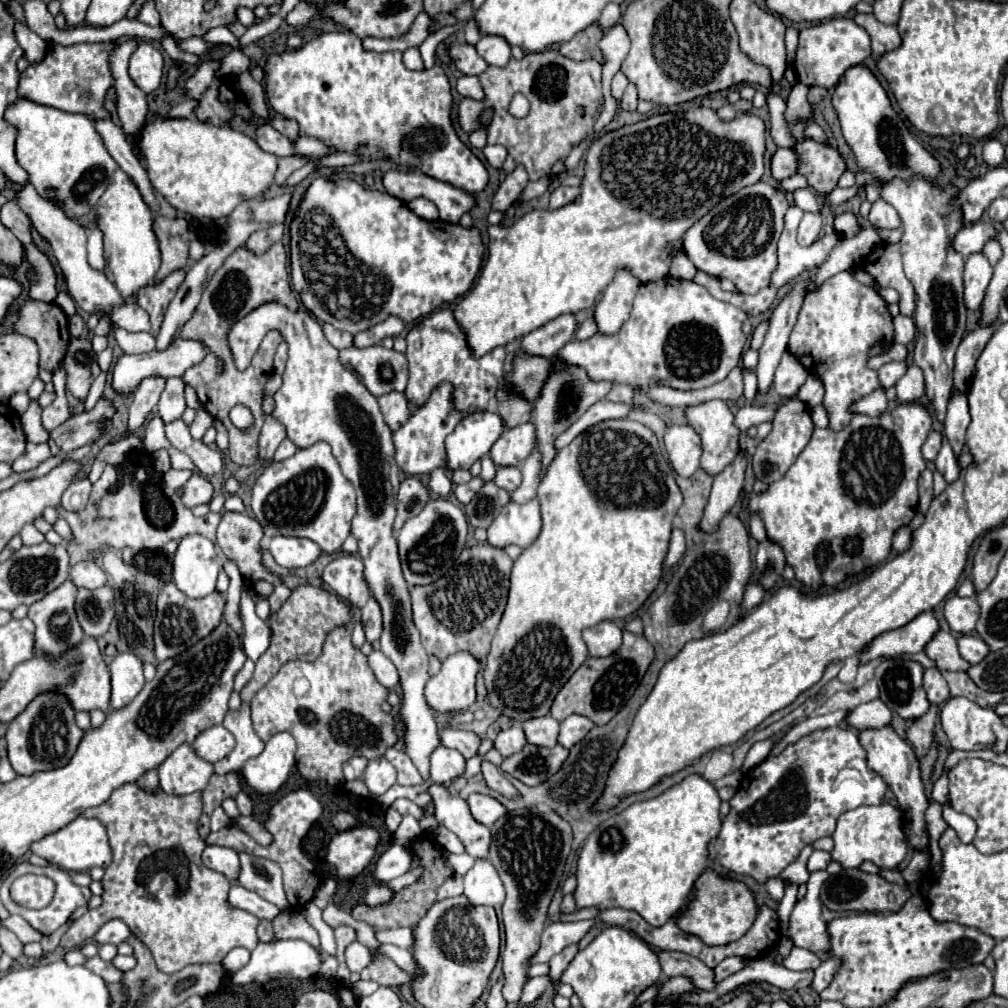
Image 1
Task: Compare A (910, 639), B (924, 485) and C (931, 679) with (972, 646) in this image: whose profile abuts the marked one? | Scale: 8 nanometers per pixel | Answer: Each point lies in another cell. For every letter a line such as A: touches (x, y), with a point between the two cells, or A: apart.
A: apart
B: apart
C: apart

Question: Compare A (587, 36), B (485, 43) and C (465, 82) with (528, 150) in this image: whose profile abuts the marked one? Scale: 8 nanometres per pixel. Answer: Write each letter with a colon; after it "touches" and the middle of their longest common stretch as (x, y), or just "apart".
A: touches (576, 59)
B: touches (500, 66)
C: touches (482, 90)

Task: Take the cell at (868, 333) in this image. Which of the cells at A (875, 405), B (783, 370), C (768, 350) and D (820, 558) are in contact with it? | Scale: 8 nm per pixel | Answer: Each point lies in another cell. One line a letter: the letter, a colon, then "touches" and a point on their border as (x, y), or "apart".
A: touches (861, 398)
B: touches (798, 361)
C: touches (795, 321)
D: touches (843, 428)

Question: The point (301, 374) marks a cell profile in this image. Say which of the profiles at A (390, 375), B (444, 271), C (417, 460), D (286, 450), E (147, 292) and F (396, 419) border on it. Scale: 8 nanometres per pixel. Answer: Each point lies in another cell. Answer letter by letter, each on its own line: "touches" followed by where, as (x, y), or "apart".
A: touches (356, 376)
B: touches (312, 314)
C: touches (394, 454)
D: touches (292, 442)
E: apart
F: touches (383, 417)

